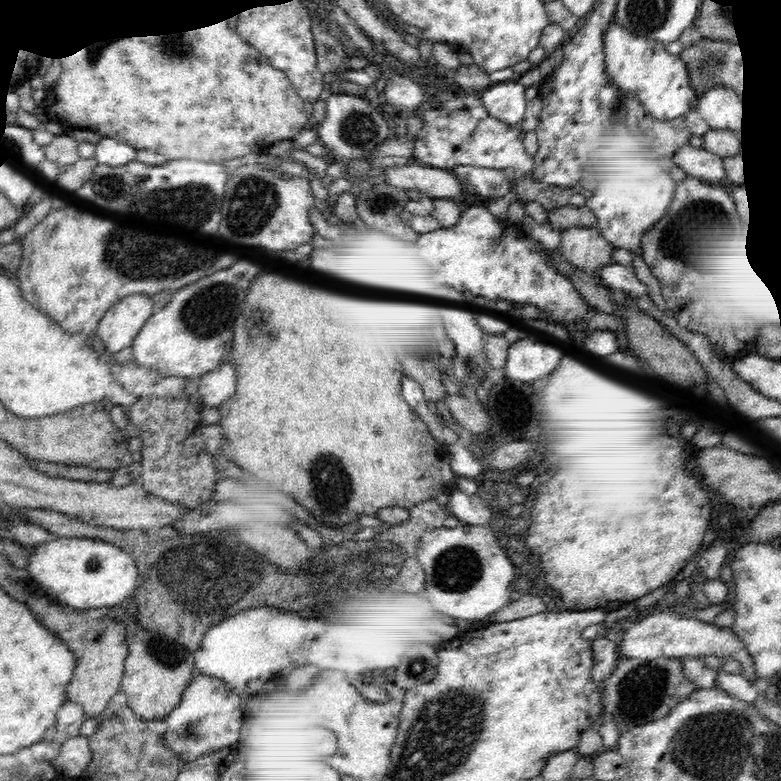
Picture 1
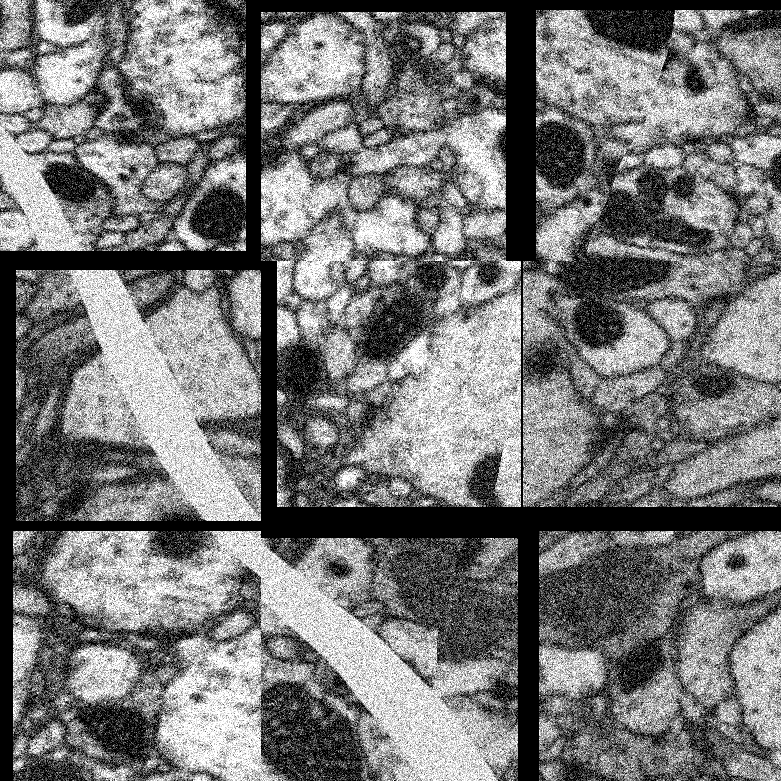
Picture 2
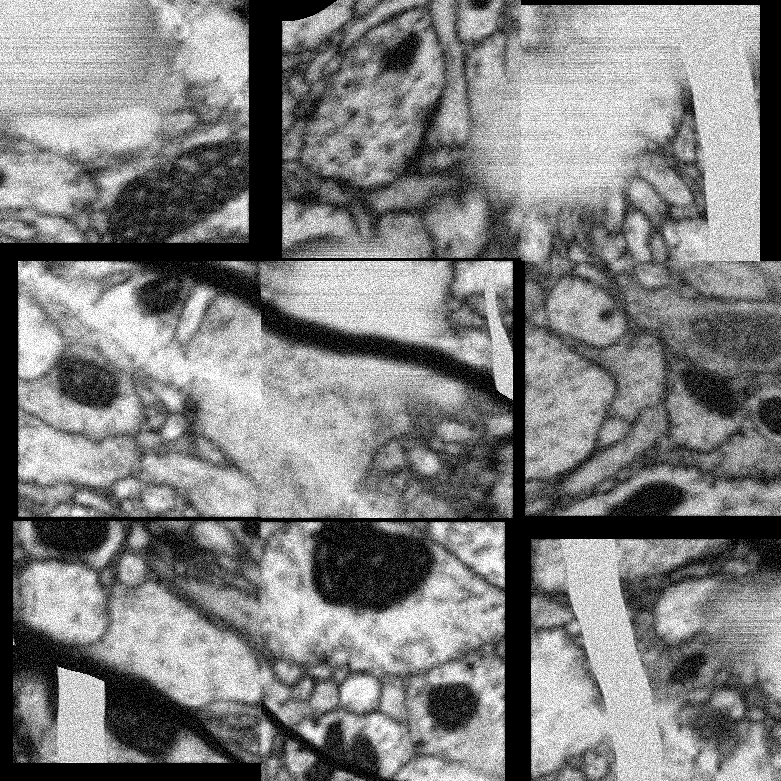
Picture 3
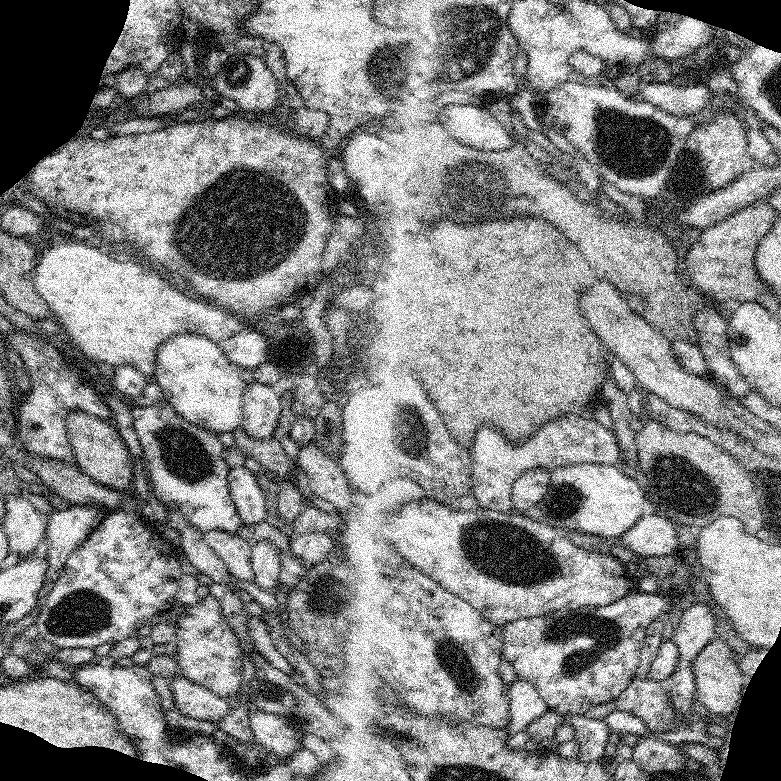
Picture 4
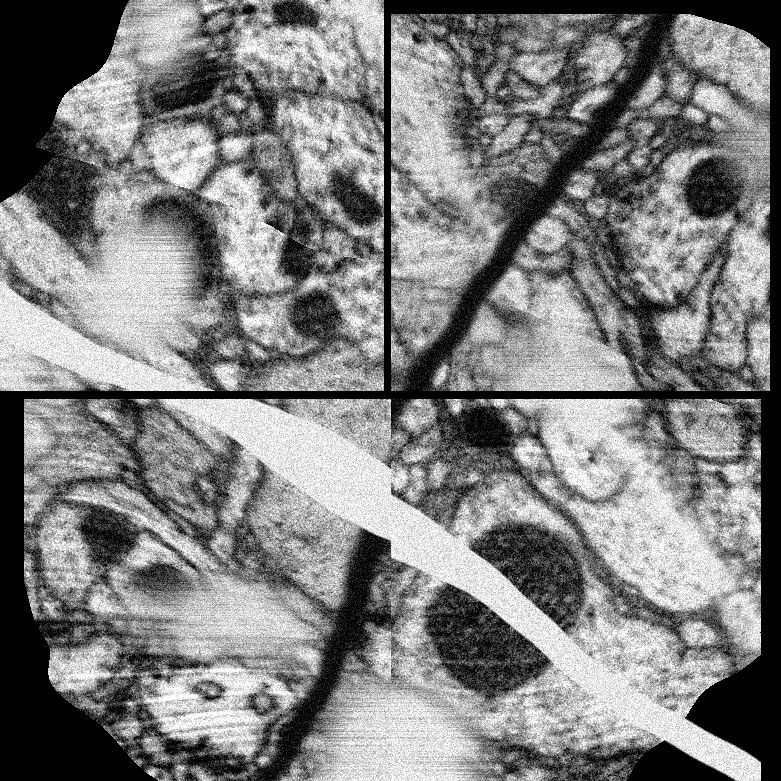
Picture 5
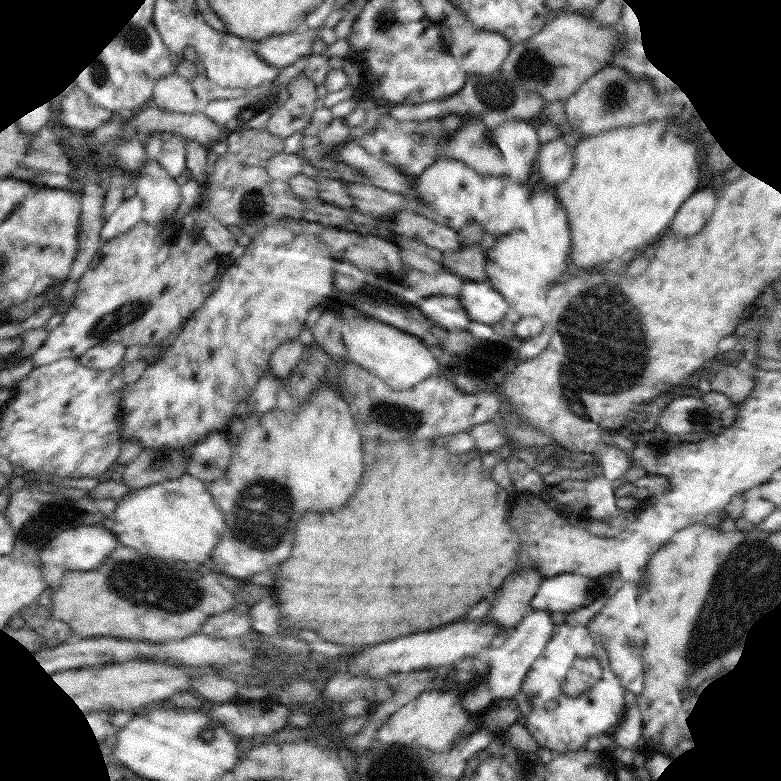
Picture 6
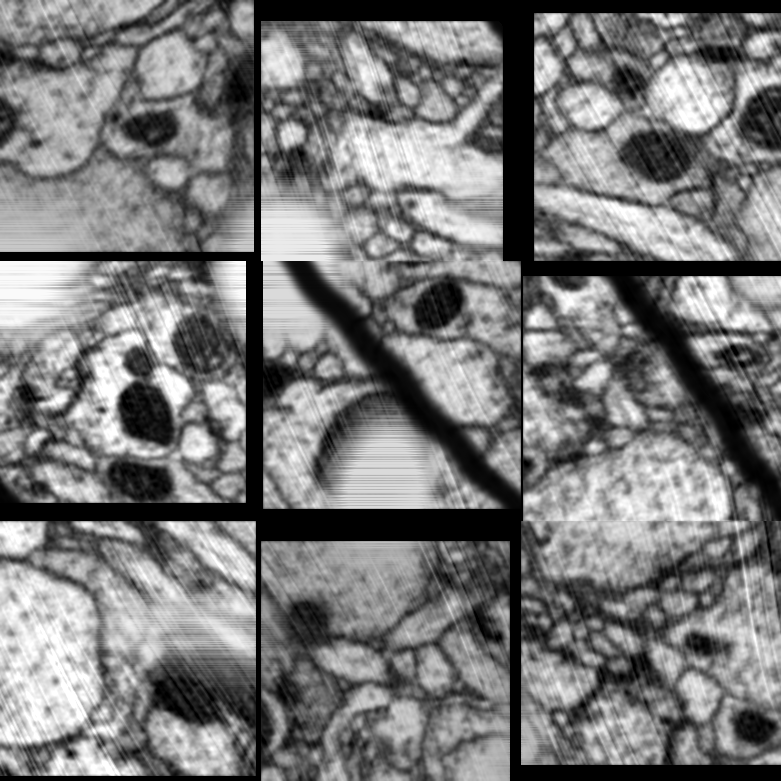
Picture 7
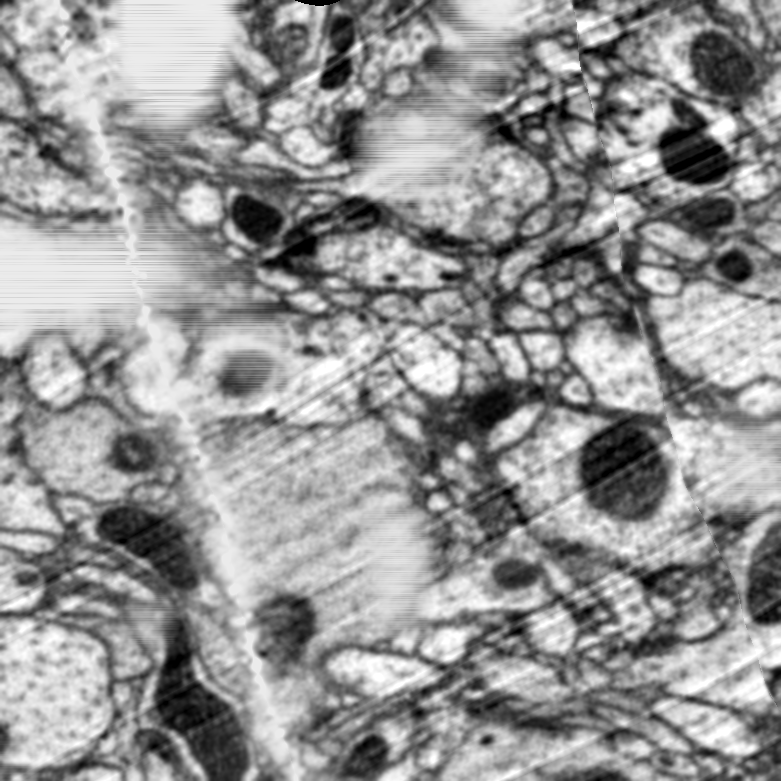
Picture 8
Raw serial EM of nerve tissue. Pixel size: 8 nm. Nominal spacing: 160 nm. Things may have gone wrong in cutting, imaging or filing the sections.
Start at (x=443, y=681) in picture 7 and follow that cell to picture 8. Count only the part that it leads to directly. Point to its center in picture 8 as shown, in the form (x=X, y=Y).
(x=447, y=646)

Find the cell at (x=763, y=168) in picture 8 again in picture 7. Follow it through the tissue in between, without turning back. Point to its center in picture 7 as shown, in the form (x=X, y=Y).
(x=198, y=440)

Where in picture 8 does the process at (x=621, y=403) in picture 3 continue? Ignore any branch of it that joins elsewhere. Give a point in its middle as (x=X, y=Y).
(x=128, y=660)

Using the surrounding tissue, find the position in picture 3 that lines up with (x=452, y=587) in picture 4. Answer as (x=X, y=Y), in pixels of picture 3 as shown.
(x=460, y=765)

